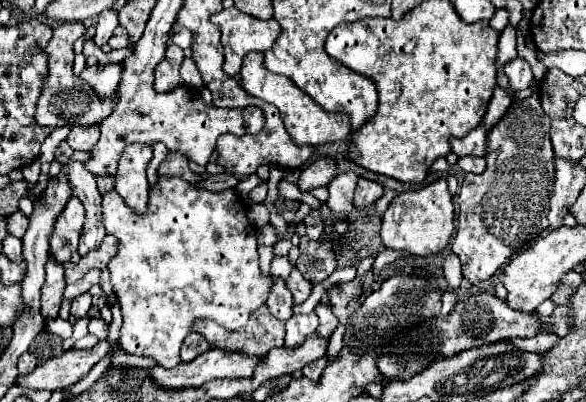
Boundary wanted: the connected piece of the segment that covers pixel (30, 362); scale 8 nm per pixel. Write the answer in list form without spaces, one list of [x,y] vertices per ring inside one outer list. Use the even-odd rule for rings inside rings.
[[[28,351],[18,359],[18,371],[20,371],[20,375],[28,375],[30,371],[34,371],[36,365],[38,365],[36,355],[32,355],[32,353],[28,353]]]

